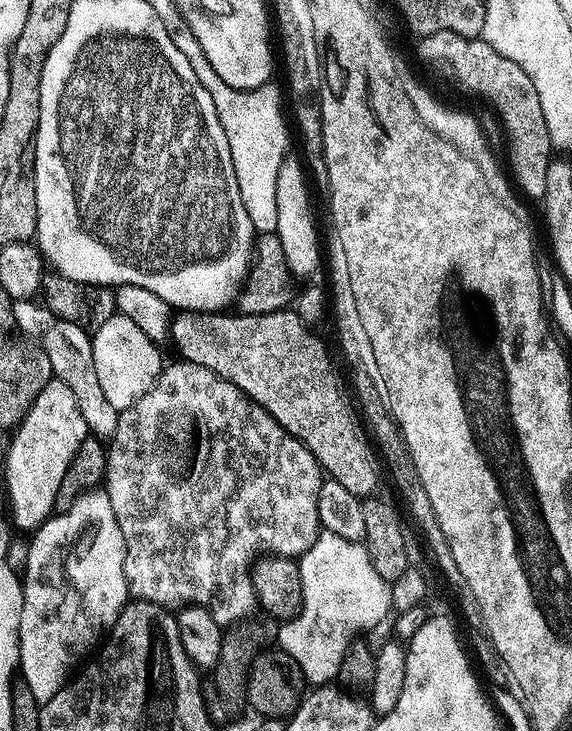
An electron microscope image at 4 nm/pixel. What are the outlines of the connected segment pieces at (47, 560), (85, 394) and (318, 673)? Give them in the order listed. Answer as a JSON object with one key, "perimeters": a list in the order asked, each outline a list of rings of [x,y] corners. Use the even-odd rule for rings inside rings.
{"perimeters":[[[[107,491],[87,492],[85,496],[77,498],[70,510],[48,518],[52,521],[52,524],[44,521],[48,528],[40,525],[44,532],[37,528],[31,533],[32,544],[27,545],[28,561],[22,569],[24,601],[20,619],[18,672],[22,683],[30,690],[30,694],[34,694],[40,705],[54,698],[54,694],[58,694],[58,690],[64,687],[70,676],[68,671],[85,659],[83,656],[87,654],[88,648],[95,649],[101,643],[106,630],[114,626],[117,616],[130,599],[124,573],[124,539],[114,510],[110,506]],[[88,516],[92,516],[92,520],[108,520],[108,524],[88,524]],[[32,572],[36,572],[36,576],[40,576],[40,572],[44,572],[44,576],[48,576],[48,572],[68,572],[68,576],[76,576],[76,580],[84,580],[84,584],[80,584],[80,588],[36,588],[36,584],[32,584]]],[[[35,299],[13,300],[12,313],[14,322],[18,322],[18,326],[39,344],[46,358],[50,358],[53,377],[70,386],[70,391],[74,393],[74,402],[78,402],[78,410],[86,422],[89,433],[97,438],[111,438],[118,426],[120,412],[106,402],[101,383],[98,382],[89,329],[74,326],[74,322],[66,322],[66,318],[58,318],[51,310],[45,308],[43,303]]],[[[321,531],[316,541],[298,558],[300,565],[300,611],[285,619],[278,628],[278,644],[300,667],[300,675],[309,685],[324,686],[335,681],[340,674],[342,658],[362,628],[372,628],[387,618],[392,607],[392,585],[384,580],[370,562],[367,547],[361,542],[338,538],[338,534]]]]}

